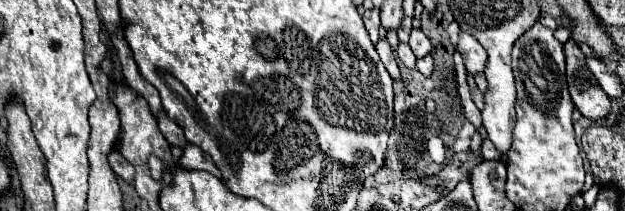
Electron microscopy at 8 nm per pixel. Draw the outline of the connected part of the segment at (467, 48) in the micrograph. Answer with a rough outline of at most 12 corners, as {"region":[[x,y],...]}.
{"region":[[460,31],[456,49],[468,73],[484,71],[486,51],[468,33]]}

